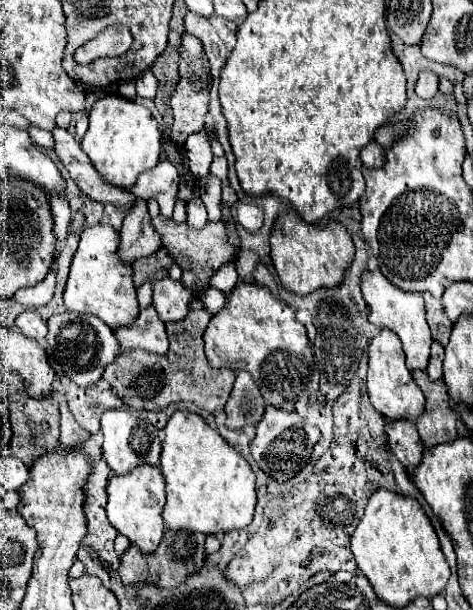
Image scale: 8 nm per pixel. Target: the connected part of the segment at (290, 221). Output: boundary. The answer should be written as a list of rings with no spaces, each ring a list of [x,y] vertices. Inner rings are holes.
[[[285,206],[279,212],[271,230],[271,258],[281,284],[301,296],[321,286],[337,286],[343,280],[347,264],[351,264],[353,252],[353,240],[343,224],[335,220],[327,220],[325,224],[309,224],[291,206]]]

